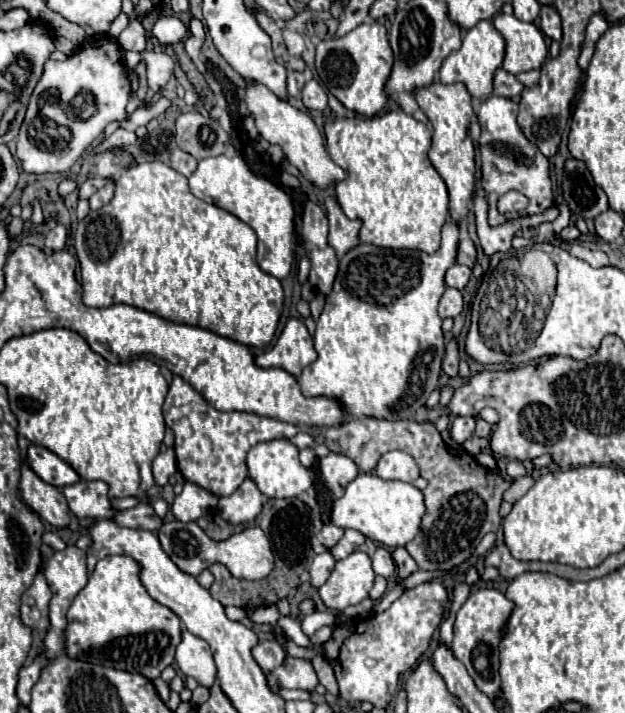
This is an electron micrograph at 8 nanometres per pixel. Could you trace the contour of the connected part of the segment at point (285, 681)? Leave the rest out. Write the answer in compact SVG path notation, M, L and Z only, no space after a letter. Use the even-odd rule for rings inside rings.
M286 654L284 664L266 674L268 686L272 692L280 692L280 688L300 688L300 690L314 690L318 684L316 672L312 664L304 658L294 658Z

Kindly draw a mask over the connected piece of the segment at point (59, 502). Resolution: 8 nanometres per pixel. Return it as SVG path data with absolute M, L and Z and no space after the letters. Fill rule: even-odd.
M24 458L20 466L20 494L22 500L38 512L46 522L52 526L66 526L68 524L68 504L60 488L52 484L44 484L32 468L28 468L28 460Z

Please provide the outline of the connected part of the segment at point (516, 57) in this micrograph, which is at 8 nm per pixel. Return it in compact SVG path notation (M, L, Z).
M504 12L498 14L492 24L506 40L506 58L502 64L506 72L520 74L526 70L540 70L548 56L548 48L536 24Z

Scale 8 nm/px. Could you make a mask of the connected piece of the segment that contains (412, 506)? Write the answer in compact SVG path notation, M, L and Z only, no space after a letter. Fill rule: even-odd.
M358 474L346 488L344 496L332 506L332 522L340 528L352 528L362 532L366 538L384 544L386 548L398 548L410 542L418 530L424 516L424 496L422 492L408 484L396 480L382 480L376 474Z

